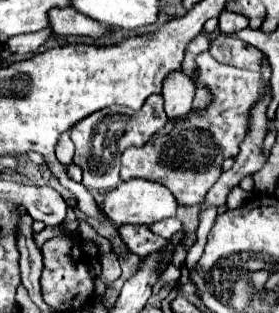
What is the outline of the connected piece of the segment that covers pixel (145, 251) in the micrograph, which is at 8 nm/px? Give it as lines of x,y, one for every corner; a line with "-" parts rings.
123,225
119,227
119,235
129,247
131,253
139,255
151,255
151,251
159,251
159,247
165,247
169,241
151,233
149,227
139,227
139,225

